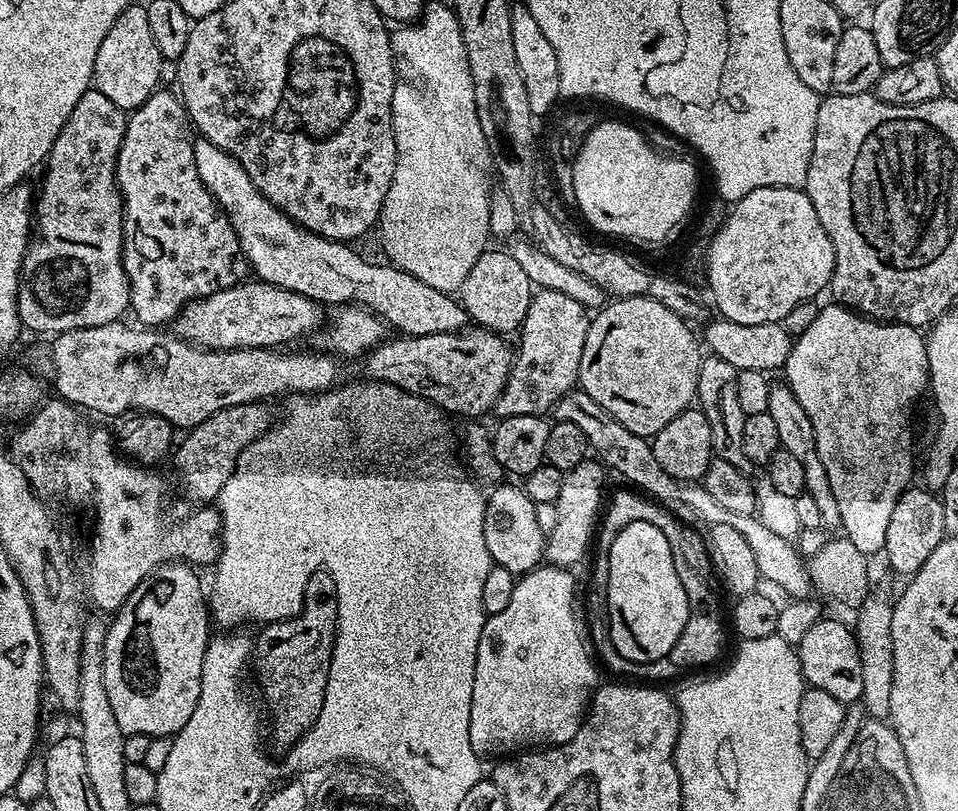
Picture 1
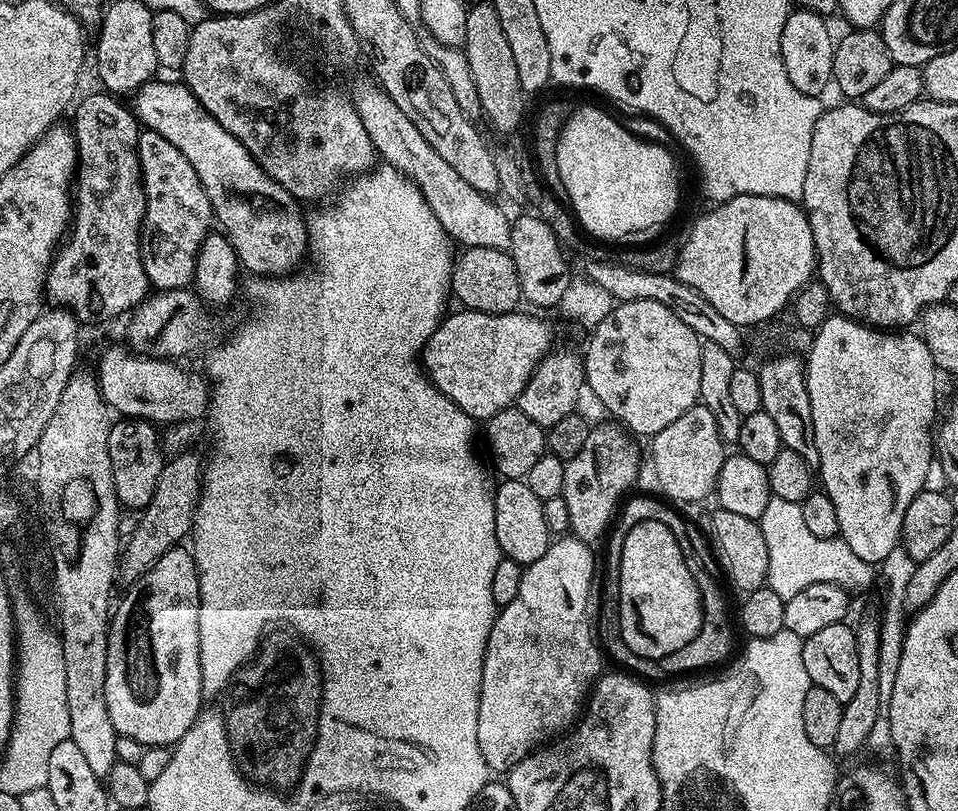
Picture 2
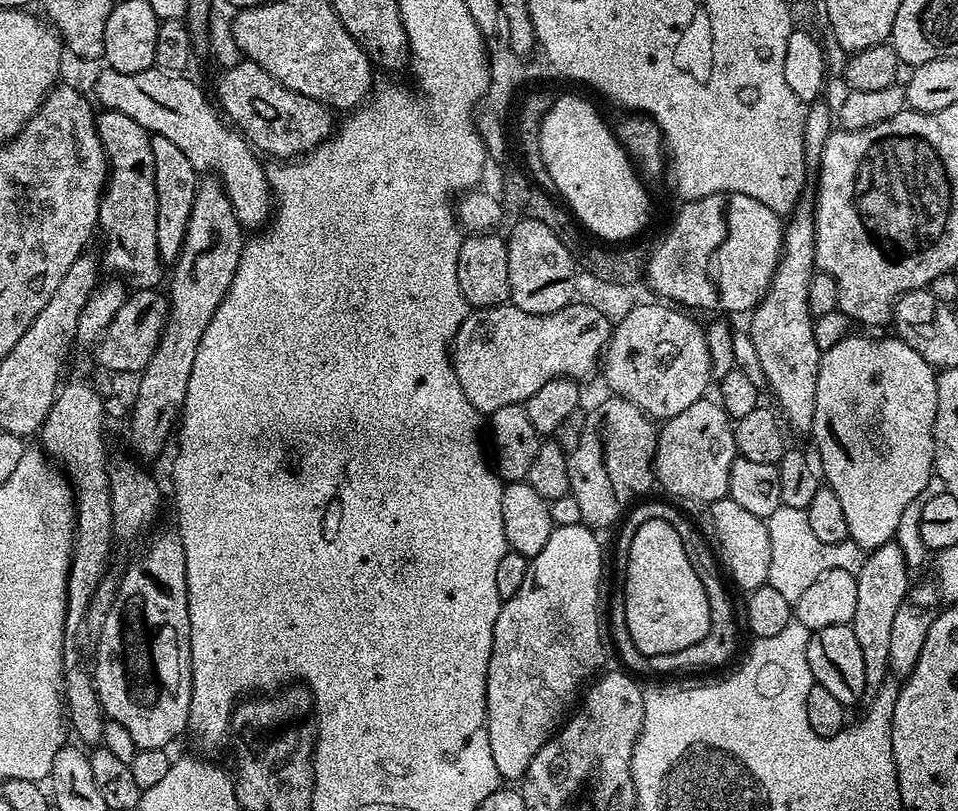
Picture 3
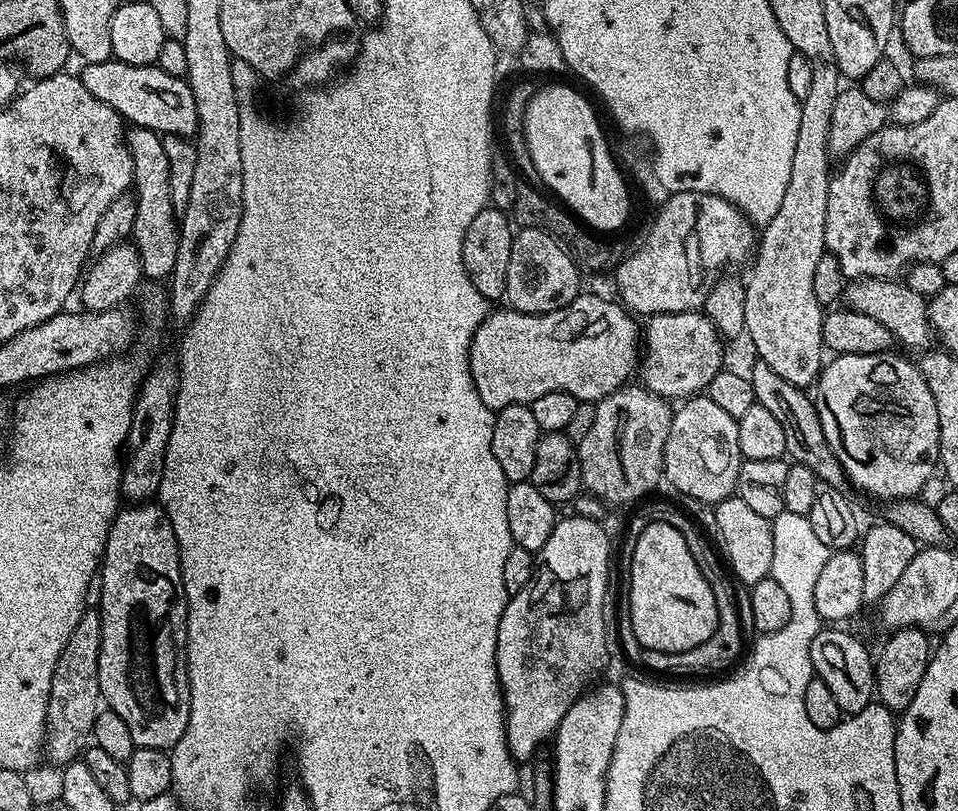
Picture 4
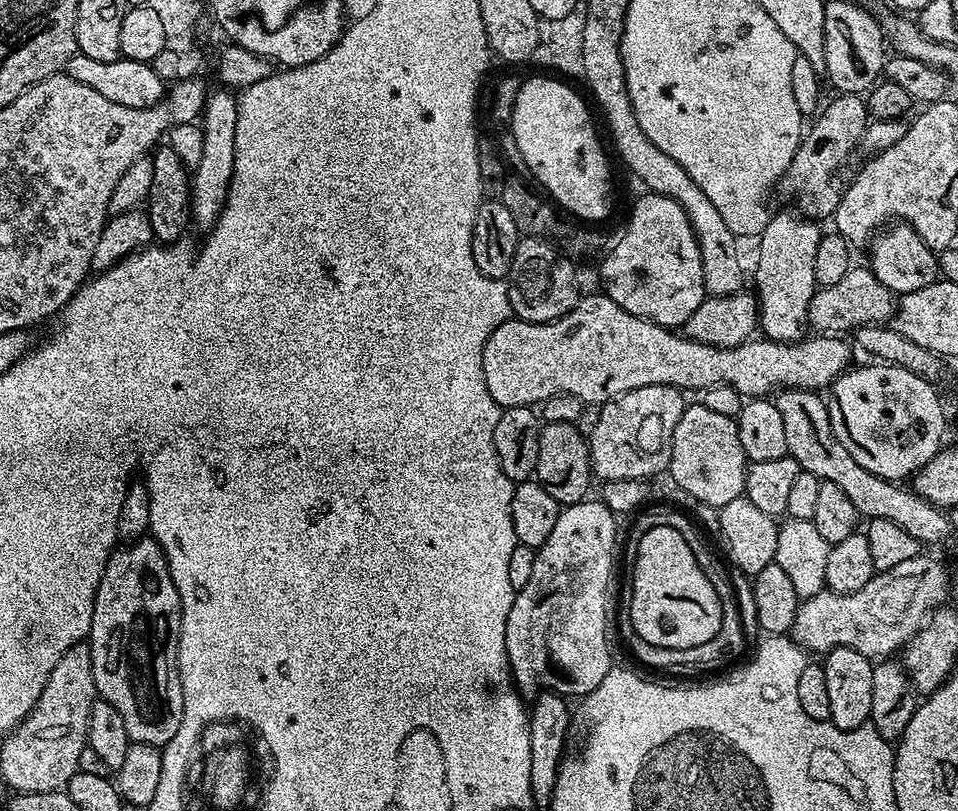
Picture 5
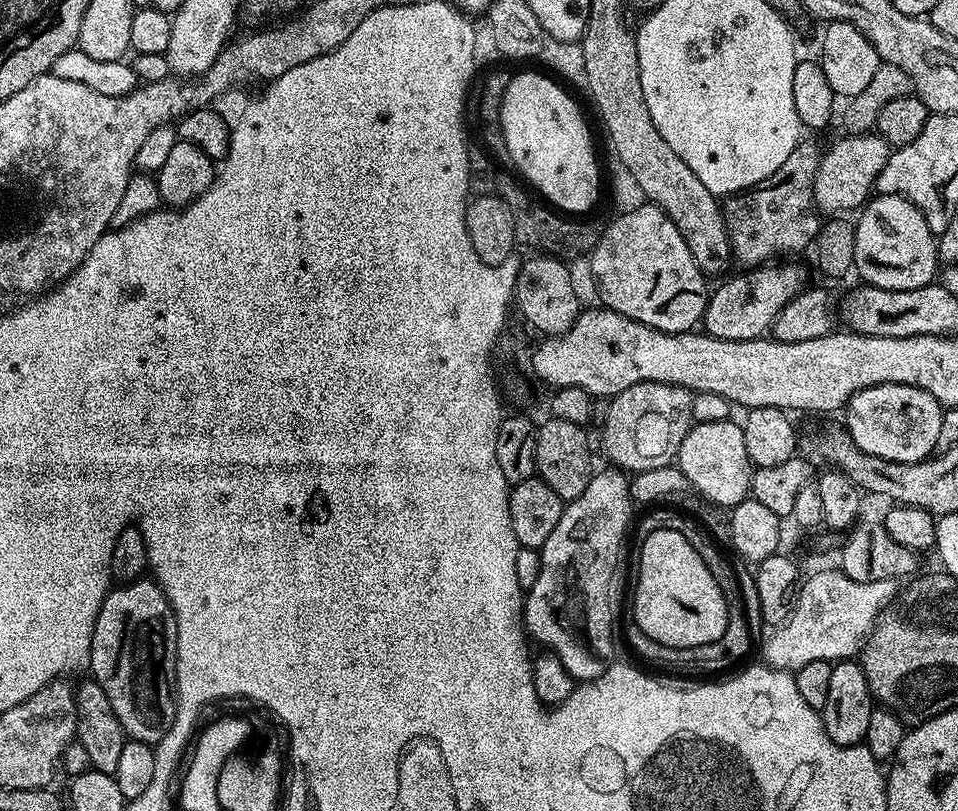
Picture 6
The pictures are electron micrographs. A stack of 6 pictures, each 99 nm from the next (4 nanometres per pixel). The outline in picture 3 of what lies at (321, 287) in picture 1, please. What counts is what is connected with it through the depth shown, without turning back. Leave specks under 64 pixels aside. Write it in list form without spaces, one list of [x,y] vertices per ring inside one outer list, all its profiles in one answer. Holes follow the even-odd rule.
[[[155,66],[138,74],[122,74],[109,67],[103,71],[96,76],[94,95],[95,103],[101,109],[126,114],[126,118],[134,118],[134,122],[138,122],[138,126],[145,128],[149,134],[170,138],[170,142],[174,142],[174,146],[190,158],[190,166],[194,166],[197,173],[220,172],[216,174],[232,200],[240,227],[245,230],[265,227],[274,208],[265,165],[260,165],[261,157],[252,145],[221,119],[213,103],[208,102],[203,90],[194,81],[187,80],[187,75],[164,72]]]

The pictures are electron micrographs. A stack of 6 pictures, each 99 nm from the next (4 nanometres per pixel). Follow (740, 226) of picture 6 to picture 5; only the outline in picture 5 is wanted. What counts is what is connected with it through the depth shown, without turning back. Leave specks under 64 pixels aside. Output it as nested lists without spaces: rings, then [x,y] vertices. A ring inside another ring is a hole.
[[[836,94],[833,97],[809,123],[813,124],[809,128],[807,125],[798,150],[778,185],[779,191],[804,200],[802,212],[808,218],[835,217],[841,193],[841,189],[836,188],[836,171],[851,158],[852,151],[855,153],[859,149],[860,139],[870,123],[868,105],[859,95]]]

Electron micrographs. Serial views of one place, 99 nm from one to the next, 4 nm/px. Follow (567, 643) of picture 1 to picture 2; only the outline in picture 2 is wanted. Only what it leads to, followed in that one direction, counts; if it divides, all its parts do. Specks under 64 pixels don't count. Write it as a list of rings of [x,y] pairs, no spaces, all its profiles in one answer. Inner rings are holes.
[[[568,534],[563,538],[556,538],[549,543],[546,554],[538,558],[538,562],[527,565],[522,574],[522,586],[518,586],[518,598],[510,602],[505,608],[499,609],[494,626],[490,630],[490,638],[486,646],[484,655],[484,665],[482,666],[482,686],[480,687],[480,701],[478,702],[478,750],[482,750],[482,758],[486,758],[486,766],[489,773],[506,774],[523,756],[529,752],[549,743],[553,738],[567,733],[569,729],[577,723],[582,709],[596,683],[602,675],[600,669],[601,645],[594,635],[594,624],[587,620],[588,616],[588,591],[592,588],[592,575],[598,568],[598,560],[592,557],[592,552],[587,543],[583,540],[577,540],[575,536]]]

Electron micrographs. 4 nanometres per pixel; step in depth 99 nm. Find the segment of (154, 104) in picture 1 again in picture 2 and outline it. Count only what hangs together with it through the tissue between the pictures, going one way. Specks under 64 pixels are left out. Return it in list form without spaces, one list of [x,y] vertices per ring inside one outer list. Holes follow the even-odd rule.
[[[141,131],[138,162],[146,198],[144,226],[140,229],[140,257],[146,278],[153,289],[161,292],[188,288],[196,269],[198,250],[210,235],[208,227],[214,224],[212,203],[208,201],[198,174],[194,174],[194,166],[190,166],[182,150],[170,146],[162,134]]]

